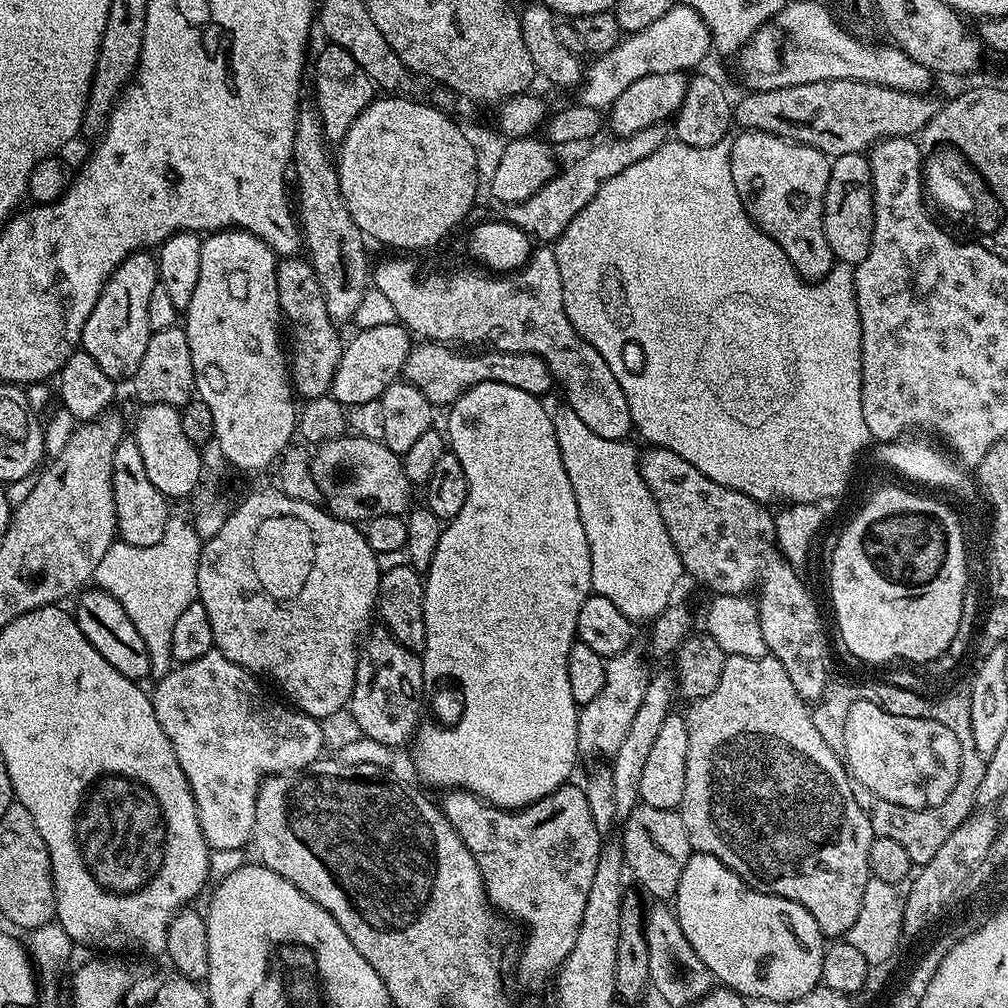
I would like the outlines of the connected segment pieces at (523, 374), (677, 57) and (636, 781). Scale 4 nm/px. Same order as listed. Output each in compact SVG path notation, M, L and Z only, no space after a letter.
M439 342L413 343L410 354L404 363L403 379L418 386L422 394L434 406L451 406L466 390L482 382L502 382L514 386L517 390L526 390L531 396L547 397L547 392L554 388L554 377L548 363L540 356L529 352L502 352L492 356L463 356L463 351L453 350L449 345Z
M682 2L677 3L669 12L662 14L658 22L646 26L646 30L641 32L625 35L614 50L591 61L592 68L590 64L578 88L579 103L601 110L611 109L618 94L633 82L638 82L638 78L646 78L646 74L687 73L688 68L698 67L712 51L712 33L706 22L692 8Z
M653 675L646 686L646 698L642 698L642 707L634 717L626 739L622 746L618 746L615 756L611 757L610 769L613 774L614 803L617 806L618 817L623 818L635 810L636 805L641 803L640 787L642 786L642 769L646 766L646 758L650 755L650 749L654 747L654 741L662 727L662 722L673 711L672 699L677 699L678 689L675 675Z

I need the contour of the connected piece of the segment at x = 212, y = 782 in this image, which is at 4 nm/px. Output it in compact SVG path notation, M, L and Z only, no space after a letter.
M215 650L188 664L173 667L155 683L156 689L150 692L154 714L158 718L158 726L166 730L170 746L174 746L178 766L182 766L182 774L186 774L186 782L190 782L202 834L209 849L232 852L253 839L256 799L261 784L269 776L311 769L320 752L325 751L320 722L287 703L284 705L271 700L264 693L265 685L257 677Z

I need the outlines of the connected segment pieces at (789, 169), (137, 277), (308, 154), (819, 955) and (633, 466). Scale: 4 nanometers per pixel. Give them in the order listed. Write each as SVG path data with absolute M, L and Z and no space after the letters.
M744 130L739 134L740 137L732 140L730 170L748 217L786 250L790 262L805 281L820 280L834 263L824 233L824 199L832 169L829 157L817 148L783 140L769 132Z
M148 250L136 252L126 257L110 274L94 310L90 310L90 318L86 318L86 326L80 335L80 348L90 354L98 366L102 366L102 371L111 380L131 381L138 370L138 362L142 362L142 354L146 354L146 342L153 334L150 326L150 294L156 283L156 256Z
M314 106L301 107L296 113L296 133L294 134L294 146L292 147L291 167L296 172L296 196L300 199L300 212L298 208L298 223L302 229L302 244L308 253L314 274L322 286L322 294L326 298L326 310L330 318L337 325L351 321L356 315L362 298L370 287L370 264L368 268L368 256L364 253L366 237L360 228L350 218L350 210L346 206L346 198L342 198L342 186L340 185L340 173L335 159L328 157L326 141L320 127L320 112Z
M693 851L686 862L682 882L678 882L674 897L674 911L676 921L682 926L682 934L686 934L686 942L694 946L698 958L706 962L713 977L723 987L731 988L748 1000L790 1002L810 994L821 983L826 937L818 922L814 922L814 914L798 902L754 890L710 854Z
M567 406L555 409L552 421L554 438L558 438L558 450L562 454L562 466L566 466L570 486L574 486L578 514L590 546L593 593L610 598L610 602L614 602L614 606L618 606L618 610L622 610L622 614L626 614L630 621L655 620L662 610L673 603L672 591L680 576L685 575L685 570L678 550L674 550L674 542L670 542L666 522L662 522L658 502L640 473L641 453L636 452L635 446L628 440L611 440L594 434L594 430L590 430L590 426L586 426L586 422L582 422L582 418L578 418L578 414L574 414L574 410Z

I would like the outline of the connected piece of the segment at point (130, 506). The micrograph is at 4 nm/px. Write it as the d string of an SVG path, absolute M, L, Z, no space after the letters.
M125 438L118 442L114 450L112 463L112 489L116 507L116 530L119 539L130 546L154 546L166 530L170 515L169 501L160 493L158 486L150 482L142 454L138 451L138 442L134 438Z

